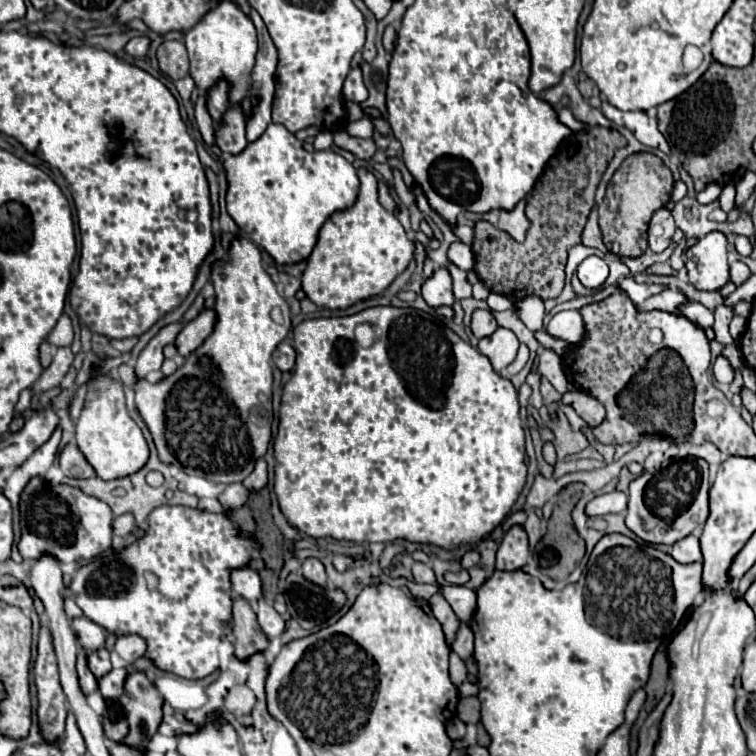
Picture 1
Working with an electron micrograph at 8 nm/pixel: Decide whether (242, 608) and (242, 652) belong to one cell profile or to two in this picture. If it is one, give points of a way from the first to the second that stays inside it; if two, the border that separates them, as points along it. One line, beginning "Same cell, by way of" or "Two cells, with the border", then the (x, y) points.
Same cell, by way of (243, 630)

